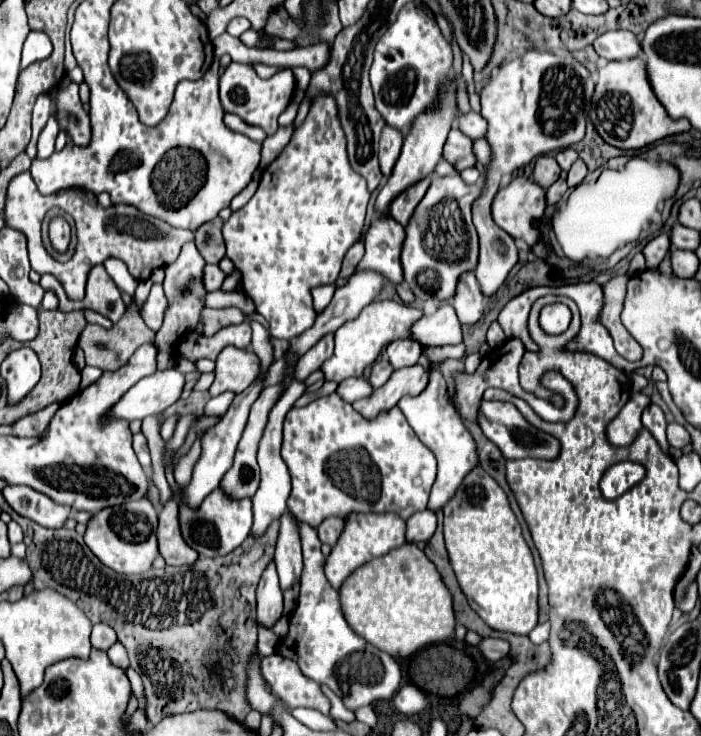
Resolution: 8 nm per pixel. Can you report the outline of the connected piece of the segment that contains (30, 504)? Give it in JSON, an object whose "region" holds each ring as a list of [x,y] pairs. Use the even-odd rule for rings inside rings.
{"region":[[[5,486],[3,496],[7,504],[21,516],[35,520],[43,528],[63,528],[69,518],[69,508],[53,502],[49,496],[27,486]]]}

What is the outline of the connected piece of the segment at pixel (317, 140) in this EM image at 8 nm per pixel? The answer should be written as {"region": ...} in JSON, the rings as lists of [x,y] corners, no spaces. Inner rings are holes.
{"region":[[[319,96],[311,104],[303,126],[295,130],[279,160],[275,160],[263,172],[255,196],[243,208],[235,210],[223,226],[227,258],[231,258],[241,270],[243,292],[255,302],[257,314],[269,322],[269,332],[273,338],[291,340],[315,324],[317,312],[313,308],[311,288],[333,284],[339,276],[347,250],[361,238],[367,202],[367,184],[363,176],[351,170],[347,160],[345,134],[337,118],[335,100],[329,96]]]}

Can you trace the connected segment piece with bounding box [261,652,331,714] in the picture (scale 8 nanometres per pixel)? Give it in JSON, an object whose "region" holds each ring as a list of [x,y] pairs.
{"region":[[[277,652],[267,658],[261,658],[261,672],[263,672],[263,678],[269,682],[271,690],[291,710],[305,706],[305,708],[315,708],[323,714],[329,714],[331,710],[329,698],[321,692],[315,680],[299,672],[299,666],[291,658],[283,658]]]}

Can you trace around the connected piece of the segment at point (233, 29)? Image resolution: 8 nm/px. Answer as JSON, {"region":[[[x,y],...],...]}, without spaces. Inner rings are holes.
{"region":[[[233,18],[231,20],[231,24],[227,26],[227,32],[231,34],[231,36],[241,36],[245,30],[249,30],[251,28],[251,22],[247,20],[247,18]]]}

